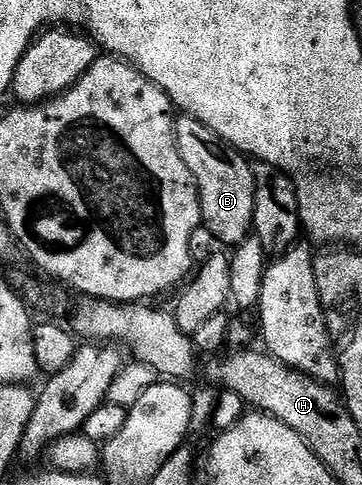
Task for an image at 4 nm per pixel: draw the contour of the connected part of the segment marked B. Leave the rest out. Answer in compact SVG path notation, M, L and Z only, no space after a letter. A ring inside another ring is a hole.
M180 114L175 122L175 145L191 181L199 193L205 231L223 243L243 243L253 231L255 221L252 180L226 155L224 144L201 121L192 115Z

